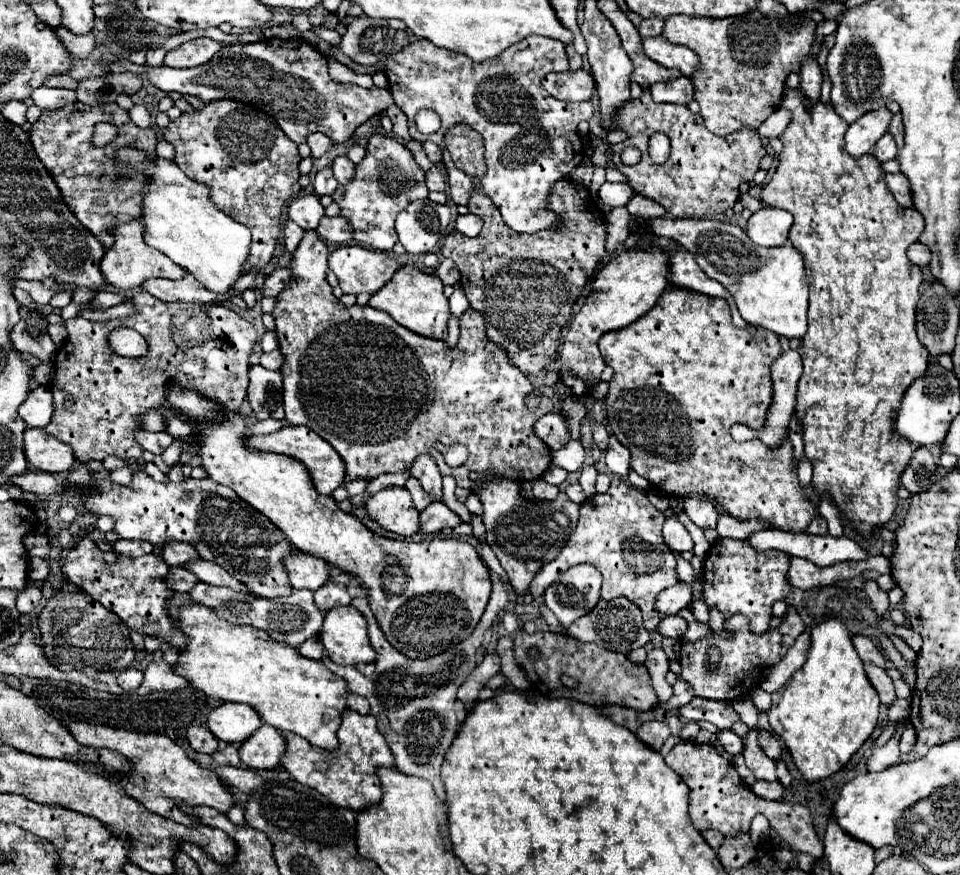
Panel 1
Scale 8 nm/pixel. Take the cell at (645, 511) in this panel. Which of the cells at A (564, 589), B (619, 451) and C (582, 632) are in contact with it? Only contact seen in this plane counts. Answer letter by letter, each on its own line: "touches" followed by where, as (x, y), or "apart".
A: touches (575, 565)
B: touches (619, 476)
C: touches (628, 601)

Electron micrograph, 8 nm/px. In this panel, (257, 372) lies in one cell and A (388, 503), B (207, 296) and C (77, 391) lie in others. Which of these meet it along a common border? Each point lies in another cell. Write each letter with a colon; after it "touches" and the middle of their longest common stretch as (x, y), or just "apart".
A: apart
B: apart
C: touches (249, 381)

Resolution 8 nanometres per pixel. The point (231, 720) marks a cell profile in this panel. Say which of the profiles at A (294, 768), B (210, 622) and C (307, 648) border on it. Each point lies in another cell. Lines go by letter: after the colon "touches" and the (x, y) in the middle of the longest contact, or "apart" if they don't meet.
A: apart
B: touches (246, 705)
C: apart

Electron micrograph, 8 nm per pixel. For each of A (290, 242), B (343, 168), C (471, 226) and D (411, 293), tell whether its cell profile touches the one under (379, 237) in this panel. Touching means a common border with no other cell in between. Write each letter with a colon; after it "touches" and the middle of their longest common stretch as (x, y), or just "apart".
A: apart
B: touches (351, 179)
C: apart
D: apart

